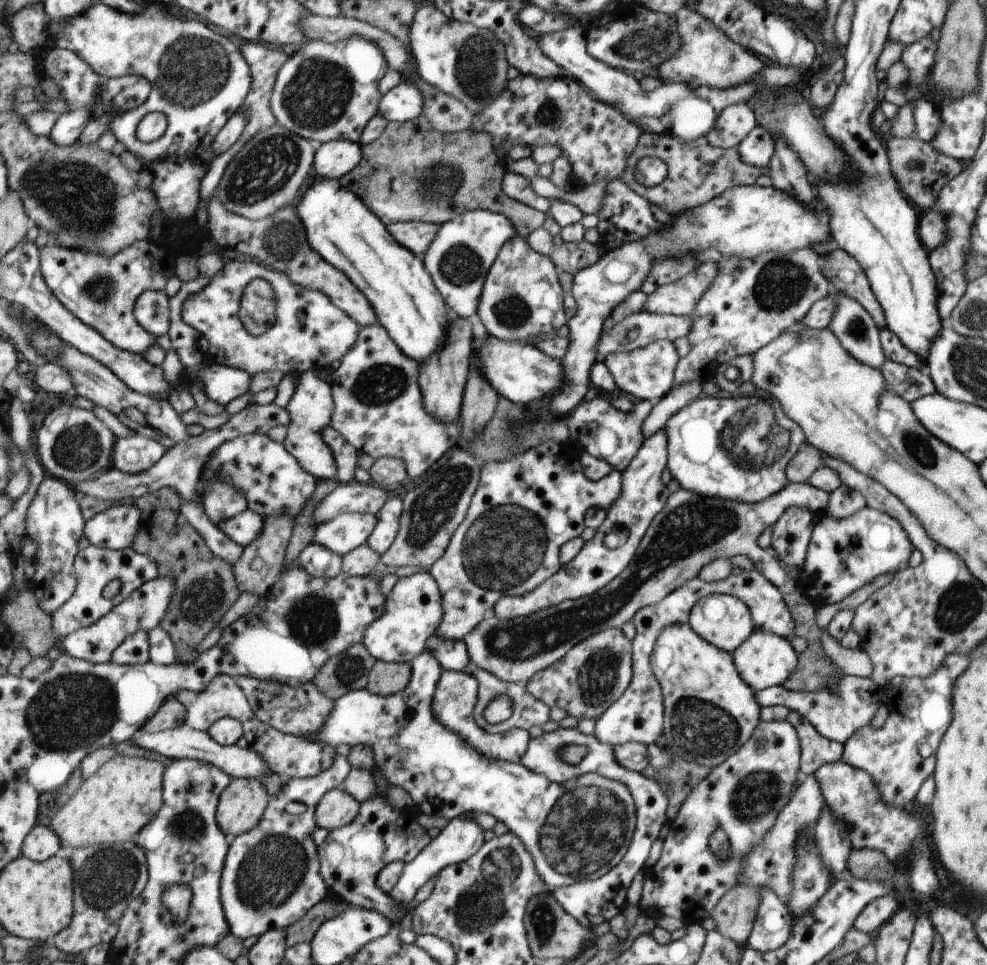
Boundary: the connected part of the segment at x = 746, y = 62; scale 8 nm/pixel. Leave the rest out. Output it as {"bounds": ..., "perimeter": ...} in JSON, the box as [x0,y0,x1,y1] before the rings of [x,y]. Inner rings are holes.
{"bounds":[656,7,764,90],"perimeter":[[[683,7],[673,15],[680,46],[673,56],[665,58],[659,66],[656,77],[661,84],[683,83],[692,89],[706,86],[725,90],[725,88],[735,88],[741,82],[747,82],[749,78],[753,78],[757,72],[763,70],[764,62],[759,60],[757,55],[747,50],[745,46],[739,46],[724,31],[709,22],[708,18],[697,14],[697,10]]]}

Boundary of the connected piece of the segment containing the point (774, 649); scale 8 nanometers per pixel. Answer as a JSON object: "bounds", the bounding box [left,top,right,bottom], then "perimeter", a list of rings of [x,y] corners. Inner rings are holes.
{"bounds":[732,628,795,692],"perimeter":[[[756,628],[741,642],[732,652],[736,670],[740,678],[748,684],[754,692],[782,685],[795,672],[795,652],[791,650],[789,642],[785,638],[779,638],[769,631],[760,631]]]}

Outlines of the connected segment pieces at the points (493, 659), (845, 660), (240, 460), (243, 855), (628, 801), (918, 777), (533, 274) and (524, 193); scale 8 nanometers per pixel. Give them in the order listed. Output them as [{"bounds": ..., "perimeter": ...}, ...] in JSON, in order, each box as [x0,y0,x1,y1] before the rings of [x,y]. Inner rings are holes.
[{"bounds":[461,483,829,684],"perimeter":[[[789,483],[779,493],[755,504],[707,498],[678,489],[668,494],[665,510],[661,509],[661,518],[653,522],[653,530],[640,540],[641,554],[637,554],[633,566],[617,578],[618,582],[613,579],[587,597],[566,600],[517,618],[501,620],[495,616],[493,607],[485,610],[479,624],[461,638],[469,661],[503,682],[523,684],[533,674],[565,657],[569,649],[581,640],[603,629],[620,629],[644,606],[659,602],[683,582],[697,577],[708,562],[731,558],[735,554],[746,555],[753,568],[768,579],[769,584],[776,586],[781,594],[790,594],[797,589],[795,581],[787,576],[781,568],[782,563],[773,558],[771,552],[755,546],[755,540],[767,526],[776,524],[786,509],[793,506],[805,508],[817,517],[828,508],[828,500],[829,493],[813,488],[809,483]]]},{"bounds":[821,629,871,678],"perimeter":[[[825,629],[821,630],[821,650],[825,655],[837,665],[843,675],[855,675],[861,678],[870,678],[871,660],[867,652],[862,648],[850,651],[843,648],[838,641],[833,641],[825,634]]]},{"bounds":[204,433,320,520],"perimeter":[[[253,433],[237,437],[219,446],[210,457],[211,462],[207,459],[204,466],[209,470],[219,470],[223,480],[229,480],[245,492],[249,510],[261,514],[263,518],[285,514],[295,520],[320,482],[301,466],[284,444],[275,442],[268,434]]]},{"bounds":[221,755,353,940],"perimeter":[[[337,755],[335,764],[319,776],[283,779],[261,822],[232,840],[221,898],[231,932],[237,938],[244,940],[269,930],[288,929],[329,896],[329,885],[321,876],[322,848],[313,840],[319,828],[317,808],[330,790],[343,786],[353,769],[348,757]]]},{"bounds":[311,649,636,891],"perimeter":[[[423,649],[417,658],[411,660],[410,666],[411,680],[400,692],[382,696],[363,688],[336,699],[333,714],[321,732],[311,736],[313,741],[335,747],[339,744],[369,746],[373,753],[373,764],[381,770],[383,778],[394,788],[403,788],[414,807],[426,816],[451,820],[468,811],[477,815],[491,814],[496,821],[503,822],[511,834],[521,839],[533,859],[537,874],[549,891],[579,881],[595,880],[619,862],[636,826],[636,805],[629,790],[621,782],[598,774],[583,773],[563,784],[557,784],[549,782],[545,775],[529,770],[520,762],[515,764],[485,758],[475,748],[471,748],[460,734],[447,730],[433,718],[433,690],[436,690],[437,680],[443,673],[436,658],[429,650]]]},{"bounds":[841,654,969,806],"perimeter":[[[949,654],[937,670],[933,670],[927,678],[893,677],[887,685],[889,694],[895,694],[886,702],[888,716],[879,728],[859,728],[855,734],[851,734],[842,744],[841,762],[849,766],[864,770],[872,776],[876,783],[877,792],[881,794],[881,800],[892,806],[907,806],[914,804],[916,794],[925,778],[932,776],[936,766],[936,748],[938,742],[949,722],[951,722],[951,690],[955,678],[967,668],[969,658],[962,654]]]},{"bounds":[477,234,569,343],"perimeter":[[[515,234],[505,242],[501,258],[493,261],[489,282],[485,282],[485,298],[481,298],[481,310],[477,318],[488,335],[509,342],[532,343],[553,338],[558,328],[567,326],[569,314],[565,314],[565,292],[561,289],[561,270],[548,256],[537,254],[529,244]]]},{"bounds":[501,171,550,213],"perimeter":[[[505,171],[501,179],[501,188],[509,198],[519,201],[525,206],[543,213],[547,213],[547,210],[549,210],[550,199],[535,194],[529,186],[529,180],[519,176],[519,174]]]}]

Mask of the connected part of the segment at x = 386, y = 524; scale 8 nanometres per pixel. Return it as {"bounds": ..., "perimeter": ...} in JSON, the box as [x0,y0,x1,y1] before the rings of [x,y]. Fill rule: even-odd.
{"bounds":[366,498,402,555],"perimeter":[[[391,498],[385,501],[385,504],[374,514],[376,520],[375,528],[371,530],[366,542],[373,552],[380,555],[389,548],[397,534],[401,511],[402,500]]]}

